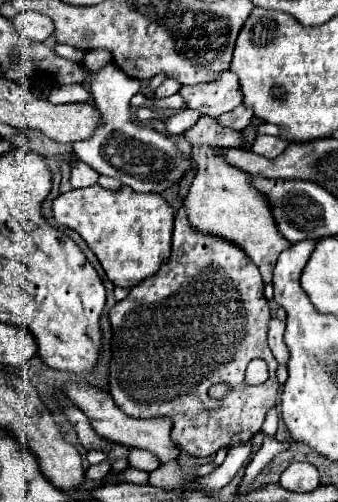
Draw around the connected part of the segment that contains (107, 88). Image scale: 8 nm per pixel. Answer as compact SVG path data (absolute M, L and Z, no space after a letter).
M107 64L99 74L93 74L91 78L93 102L103 114L103 124L89 140L73 144L73 154L77 160L89 164L103 176L111 176L131 186L135 192L163 192L191 172L191 162L177 152L177 146L169 140L167 134L137 126L131 120L129 100L141 88L139 80L123 74L115 68L115 64Z

